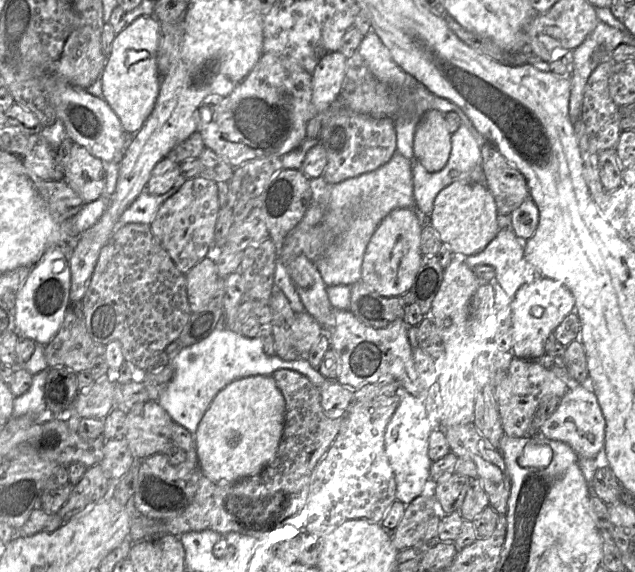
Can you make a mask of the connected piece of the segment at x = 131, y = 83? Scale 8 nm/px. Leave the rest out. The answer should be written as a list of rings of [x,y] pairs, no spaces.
[[[140,16],[115,35],[101,74],[103,99],[119,118],[128,135],[136,134],[150,116],[160,90],[157,67],[160,23],[154,16]]]

